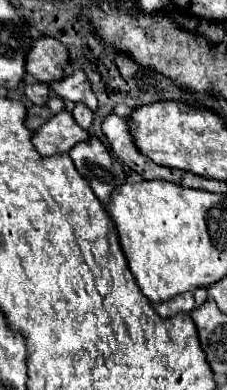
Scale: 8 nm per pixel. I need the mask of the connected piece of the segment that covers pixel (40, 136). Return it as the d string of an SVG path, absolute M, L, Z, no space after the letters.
M69 111L53 115L47 123L43 123L43 127L33 131L33 145L43 157L67 153L75 143L85 139L89 139L89 133L73 121Z

